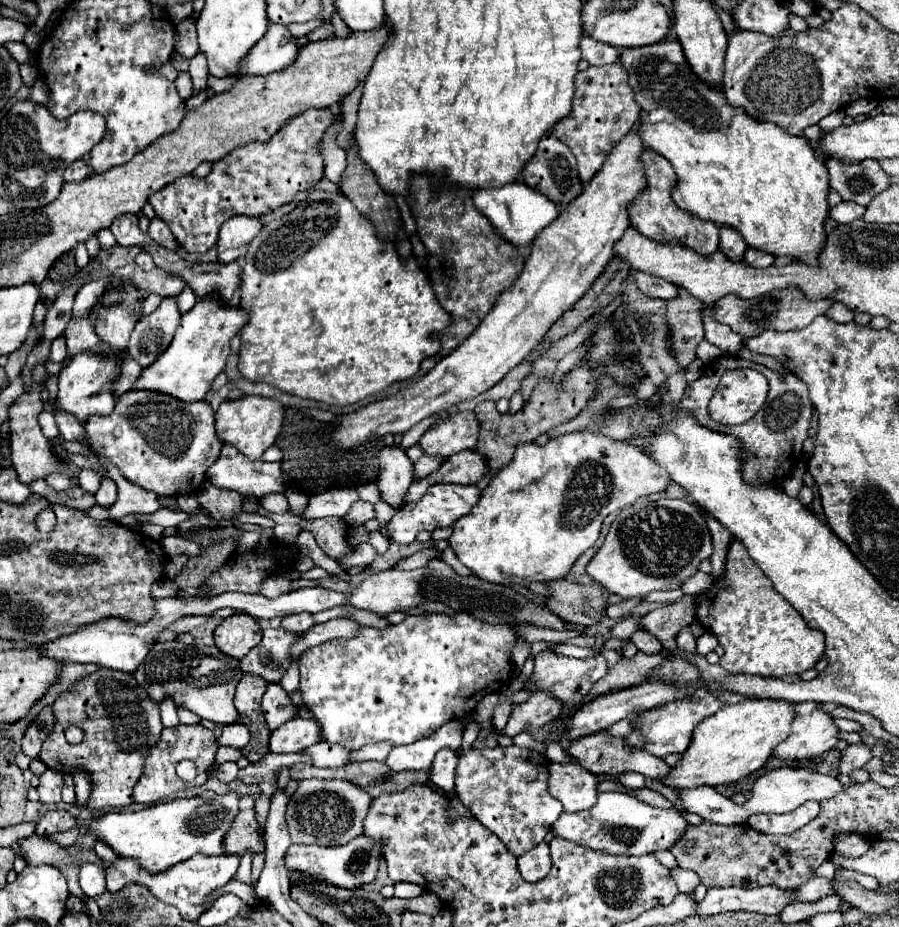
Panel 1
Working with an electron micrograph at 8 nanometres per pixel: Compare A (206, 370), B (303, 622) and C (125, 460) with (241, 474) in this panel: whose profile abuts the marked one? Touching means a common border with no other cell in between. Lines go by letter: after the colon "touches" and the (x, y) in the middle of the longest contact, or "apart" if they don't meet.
A: apart
B: apart
C: touches (213, 463)

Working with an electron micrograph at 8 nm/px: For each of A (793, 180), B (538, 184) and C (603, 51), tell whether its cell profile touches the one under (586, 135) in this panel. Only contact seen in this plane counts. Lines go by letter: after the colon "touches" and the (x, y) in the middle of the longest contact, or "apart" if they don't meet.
A: touches (631, 88)
B: touches (573, 155)
C: touches (605, 64)

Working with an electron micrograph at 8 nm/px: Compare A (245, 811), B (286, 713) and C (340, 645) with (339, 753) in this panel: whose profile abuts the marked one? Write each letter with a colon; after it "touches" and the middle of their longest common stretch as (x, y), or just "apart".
A: apart
B: apart
C: touches (337, 744)

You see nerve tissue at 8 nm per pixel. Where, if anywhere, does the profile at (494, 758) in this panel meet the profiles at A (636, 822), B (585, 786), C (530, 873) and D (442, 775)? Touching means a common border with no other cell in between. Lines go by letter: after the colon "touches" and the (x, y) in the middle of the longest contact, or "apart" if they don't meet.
A: touches (555, 822)
B: touches (550, 793)
C: touches (530, 849)
D: touches (454, 775)

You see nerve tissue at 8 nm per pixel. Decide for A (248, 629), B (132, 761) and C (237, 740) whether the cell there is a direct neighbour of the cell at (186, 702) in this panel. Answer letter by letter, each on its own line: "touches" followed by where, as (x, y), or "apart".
A: touches (225, 653)
B: touches (144, 689)
C: touches (230, 724)

